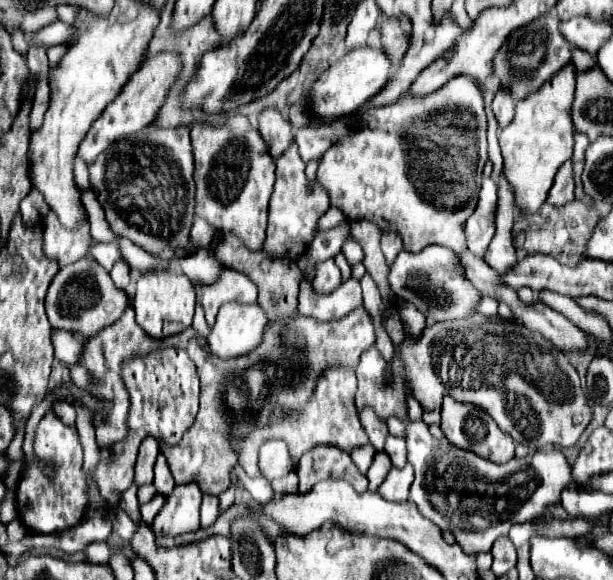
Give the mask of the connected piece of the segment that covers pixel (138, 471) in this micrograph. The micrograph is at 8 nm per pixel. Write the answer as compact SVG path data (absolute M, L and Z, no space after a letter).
M145 438L141 448L139 448L139 456L137 456L137 464L135 464L135 484L143 486L143 484L153 484L153 466L159 454L159 446L153 438Z

